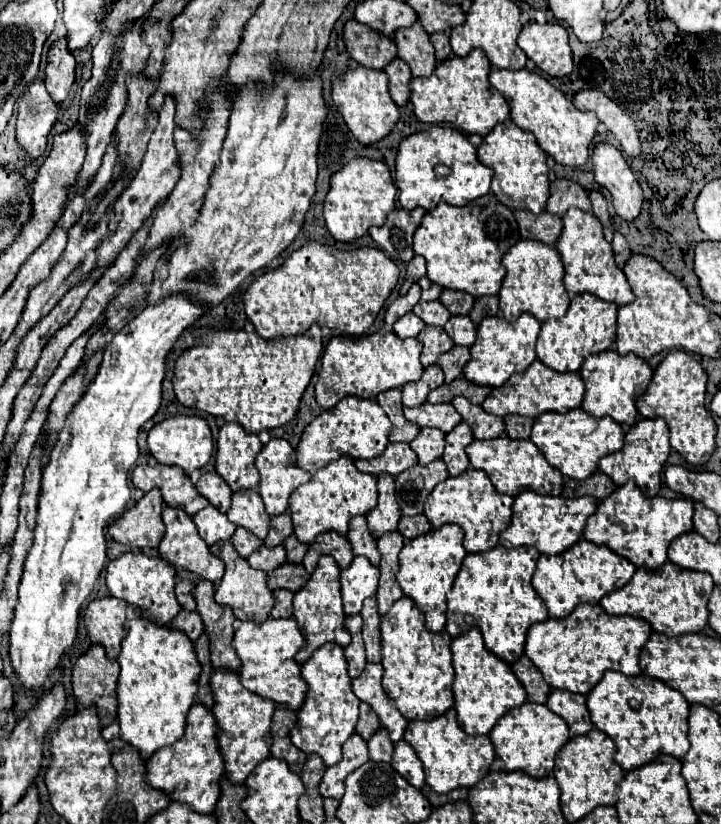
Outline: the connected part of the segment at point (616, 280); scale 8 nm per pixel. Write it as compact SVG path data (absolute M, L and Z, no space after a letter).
M572 207L562 217L562 223L564 223L564 227L562 227L562 233L556 241L556 249L558 249L562 263L564 263L564 271L566 271L564 285L566 285L568 293L576 295L576 293L588 291L588 293L592 293L604 301L612 301L616 305L632 303L634 293L632 293L622 269L614 263L612 247L602 235L600 221L592 213Z

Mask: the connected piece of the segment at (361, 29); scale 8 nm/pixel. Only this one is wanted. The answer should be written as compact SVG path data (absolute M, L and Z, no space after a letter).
M354 19L344 23L344 45L354 61L370 69L382 69L396 55L396 45L390 37L374 31L368 25L360 25Z

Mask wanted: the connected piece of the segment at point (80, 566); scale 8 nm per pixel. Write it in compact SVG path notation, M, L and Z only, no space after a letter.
M186 295L164 297L158 305L140 311L108 343L98 375L88 385L84 397L72 409L62 431L58 433L58 443L50 453L46 469L42 471L34 545L28 551L28 559L24 563L24 575L18 589L18 605L10 627L10 663L24 691L40 689L50 673L58 667L60 657L76 643L80 607L92 593L106 563L108 543L104 527L108 529L110 523L126 511L130 499L128 473L138 459L138 431L158 411L162 401L166 355L174 347L180 333L190 327L200 315L202 309L188 301Z

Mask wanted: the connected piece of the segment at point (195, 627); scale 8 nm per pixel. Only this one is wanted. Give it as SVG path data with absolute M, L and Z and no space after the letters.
M182 609L182 611L176 615L176 619L172 621L170 627L184 631L192 641L196 641L196 639L200 637L200 633L204 631L204 621L200 619L200 615L198 615L196 611L186 611L186 609Z

